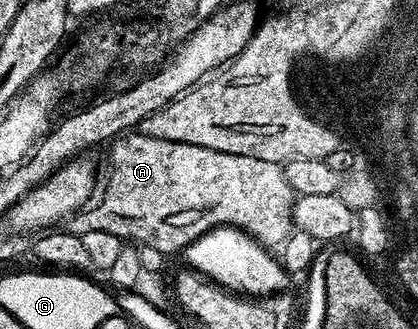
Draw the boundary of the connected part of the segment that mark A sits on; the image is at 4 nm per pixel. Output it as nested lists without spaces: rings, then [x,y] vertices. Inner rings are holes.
[[[141,132],[113,139],[108,149],[110,179],[106,191],[98,203],[69,219],[71,234],[112,232],[127,243],[177,255],[219,226],[242,230],[265,248],[283,247],[296,230],[292,217],[296,195],[279,163],[216,152],[216,148],[200,148],[200,144],[156,140],[156,136]]]

